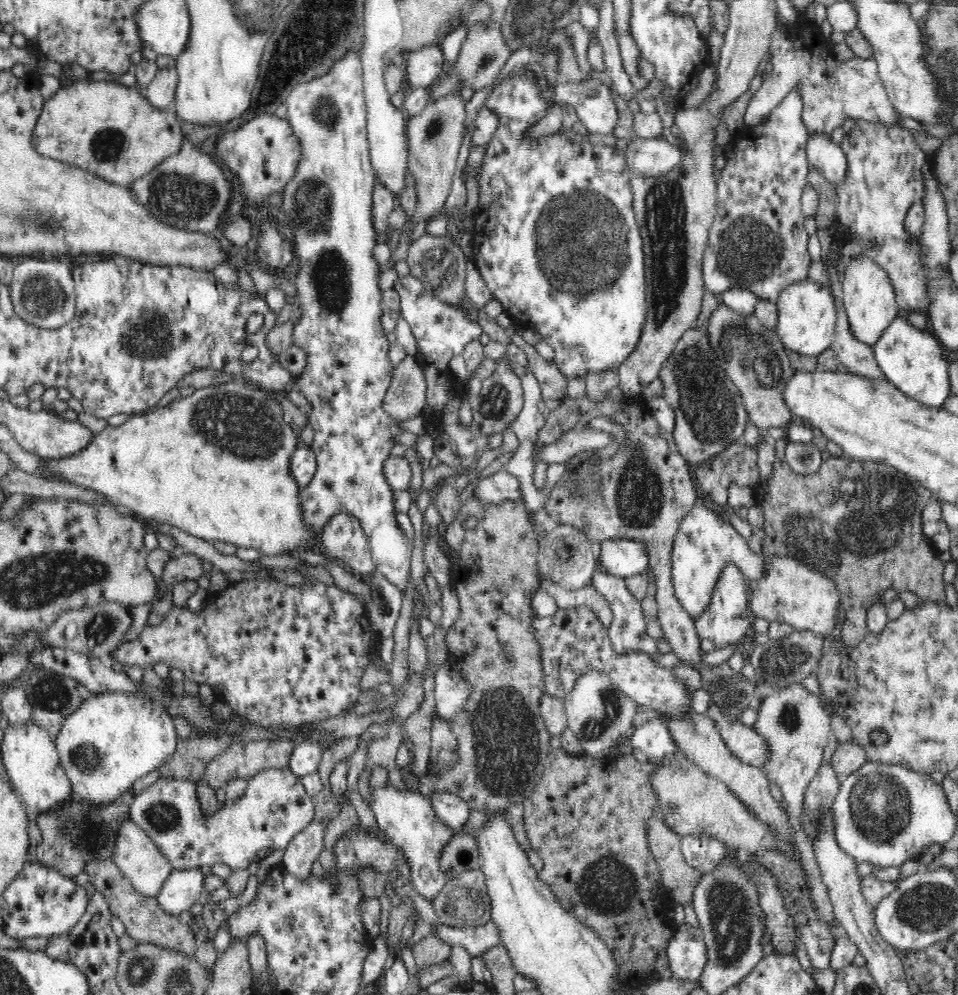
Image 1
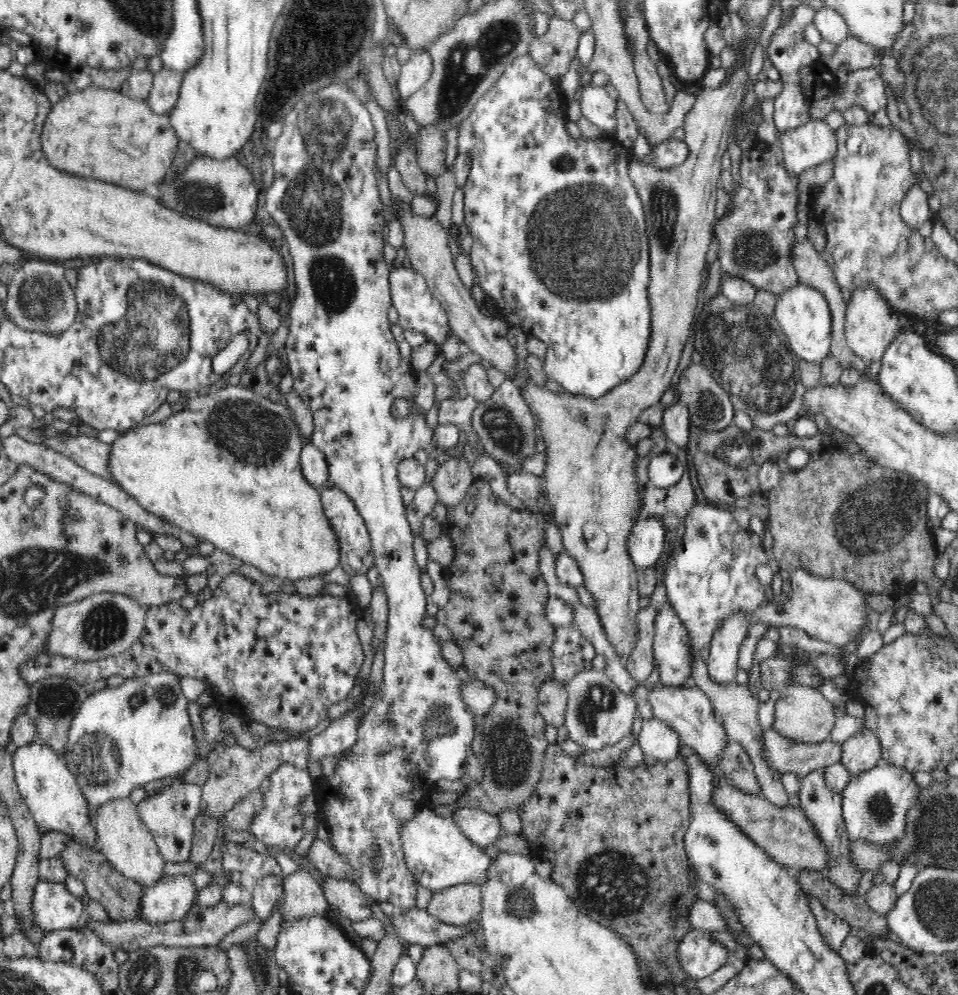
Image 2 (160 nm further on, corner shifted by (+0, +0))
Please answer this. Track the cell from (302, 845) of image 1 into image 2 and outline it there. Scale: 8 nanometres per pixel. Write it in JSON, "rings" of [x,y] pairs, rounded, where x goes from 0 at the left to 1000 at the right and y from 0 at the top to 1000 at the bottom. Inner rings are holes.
{"rings":[[[312,873],[295,883],[297,907],[293,915],[295,927],[315,925],[319,921],[336,921],[343,909],[338,894],[323,877]]]}

